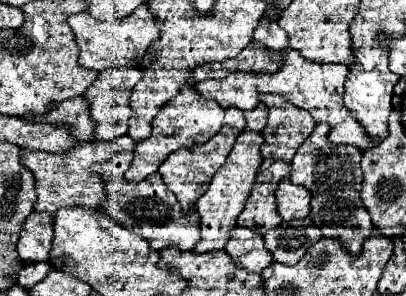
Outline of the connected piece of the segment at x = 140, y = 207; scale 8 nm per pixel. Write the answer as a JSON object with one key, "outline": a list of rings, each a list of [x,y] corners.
{"outline":[[[115,155],[115,159],[111,159],[107,163],[95,165],[93,171],[99,173],[105,181],[105,193],[107,193],[105,209],[117,225],[147,239],[151,249],[157,249],[157,251],[165,249],[165,247],[179,247],[181,251],[191,251],[197,245],[197,241],[201,239],[197,209],[191,207],[189,211],[183,211],[179,201],[167,189],[167,185],[163,183],[159,173],[149,175],[147,181],[129,183],[123,179],[125,169],[117,163],[117,155]]]}

